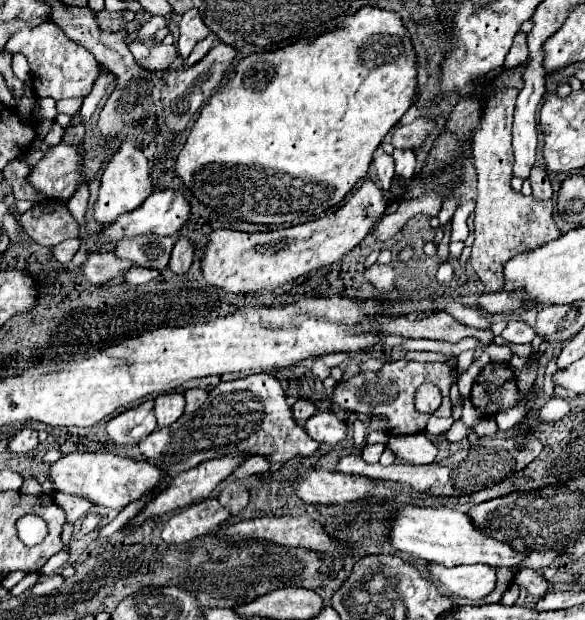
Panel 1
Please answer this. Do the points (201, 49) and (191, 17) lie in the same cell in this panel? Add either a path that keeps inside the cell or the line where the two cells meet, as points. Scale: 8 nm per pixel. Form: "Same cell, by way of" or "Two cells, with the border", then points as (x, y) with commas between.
Two cells, with the border (184, 59), (190, 56), (192, 50), (194, 49), (194, 46), (198, 42), (201, 42), (202, 40), (204, 40), (204, 38), (207, 38), (211, 33)

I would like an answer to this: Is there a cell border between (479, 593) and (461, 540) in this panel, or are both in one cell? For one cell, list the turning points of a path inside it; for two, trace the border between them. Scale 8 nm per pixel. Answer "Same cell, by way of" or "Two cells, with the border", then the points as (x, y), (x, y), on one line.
Two cells, with the border (431, 563), (437, 565), (441, 564), (445, 567), (474, 565), (480, 563), (487, 564), (488, 566), (493, 566), (497, 569)

